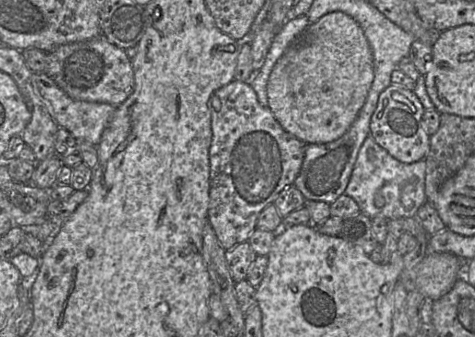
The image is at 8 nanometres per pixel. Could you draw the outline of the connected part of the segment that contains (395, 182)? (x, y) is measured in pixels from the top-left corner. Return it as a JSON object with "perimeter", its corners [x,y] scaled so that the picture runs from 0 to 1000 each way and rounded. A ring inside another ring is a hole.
{"perimeter":[[[777,398],[754,451],[724,576],[743,588],[754,605],[758,629],[779,650],[804,644],[819,653],[874,644],[880,620],[899,599],[895,513],[897,481],[893,472],[869,484],[842,481],[796,430]],[[794,573],[802,573],[811,591],[806,614],[794,614],[787,602]]]}

